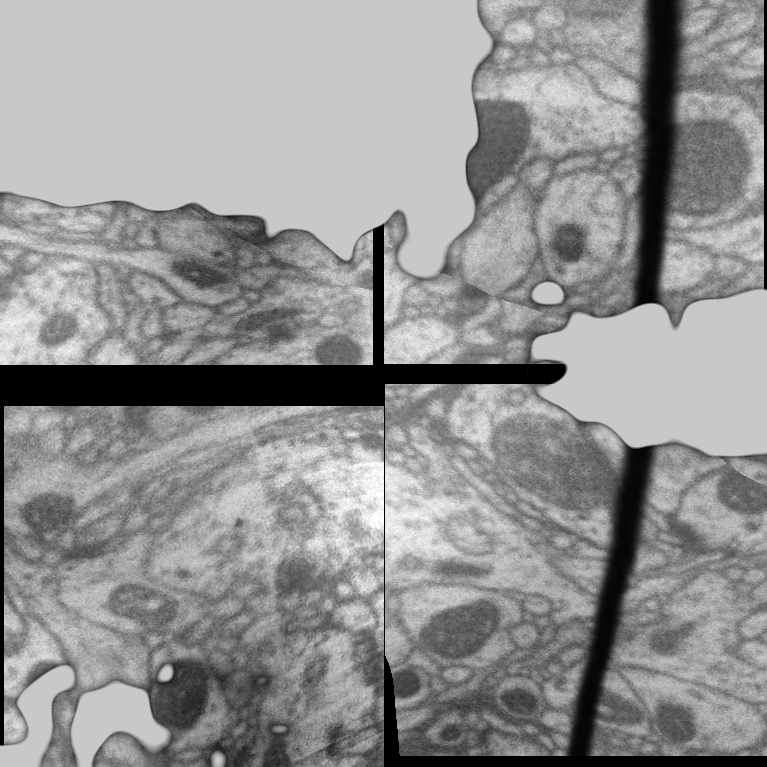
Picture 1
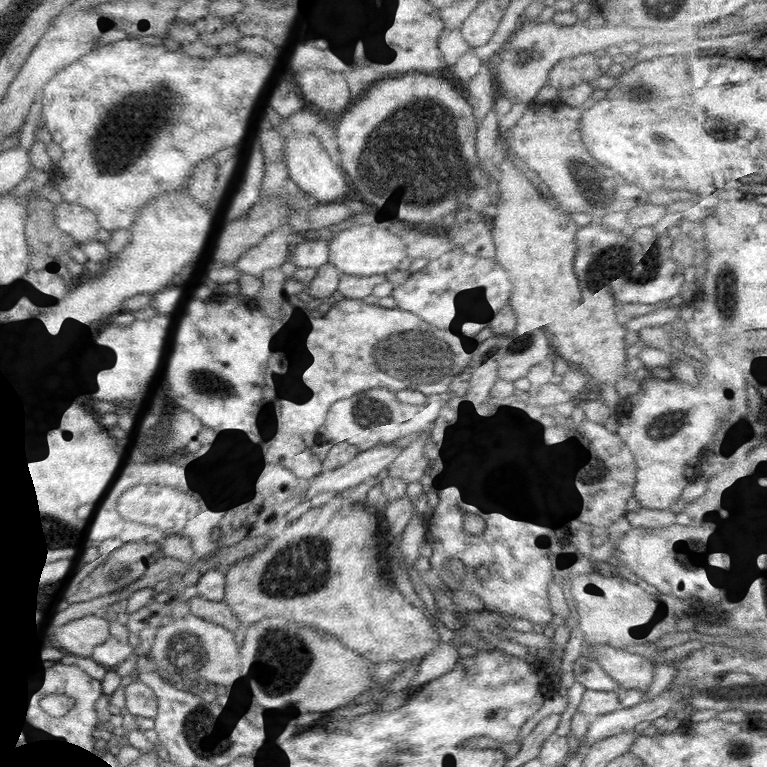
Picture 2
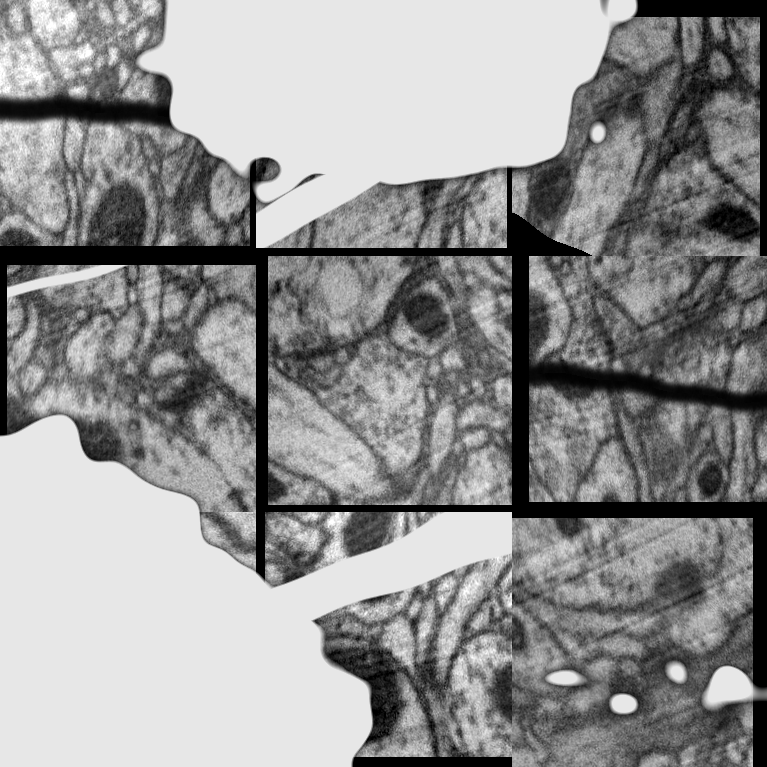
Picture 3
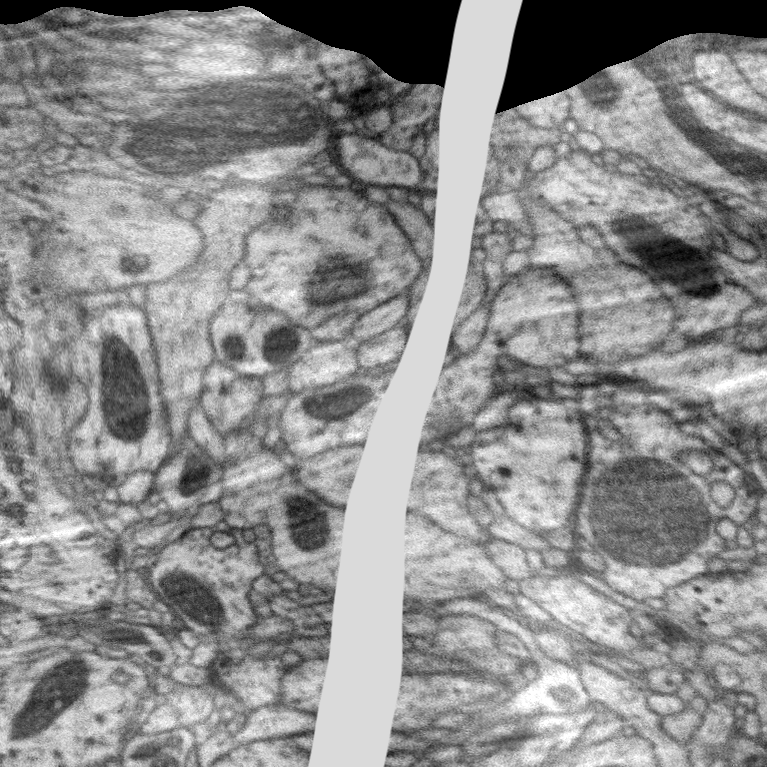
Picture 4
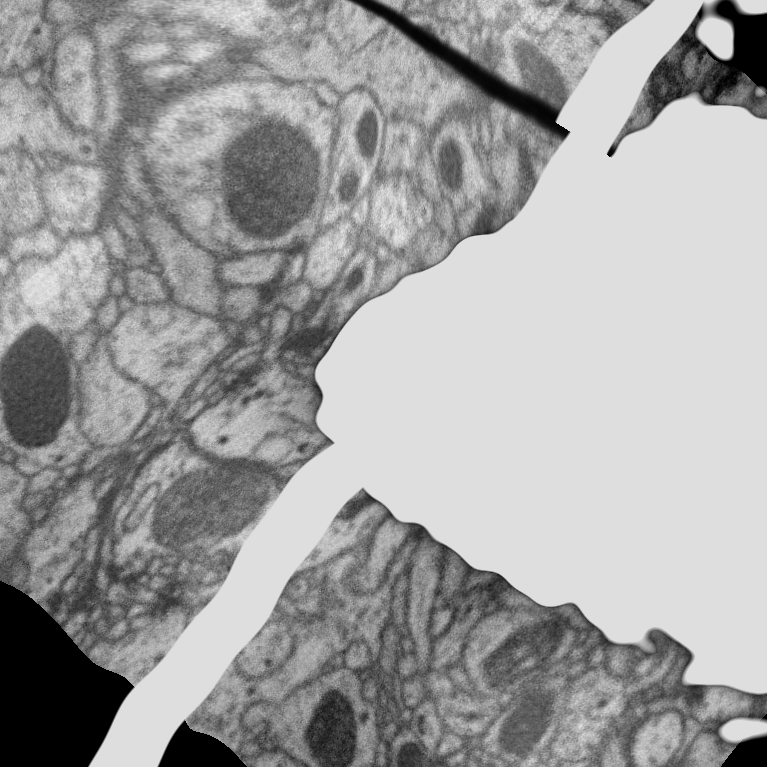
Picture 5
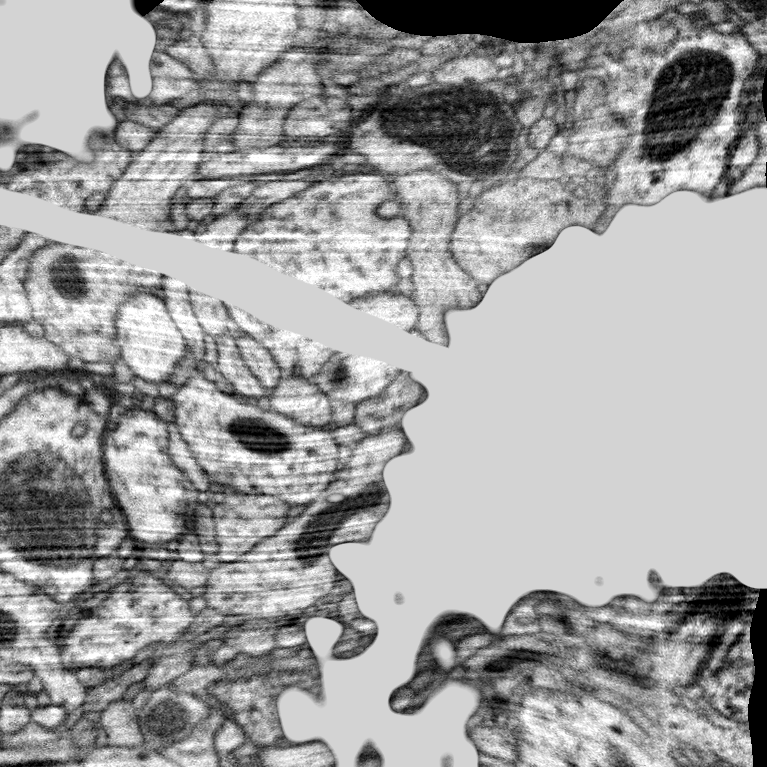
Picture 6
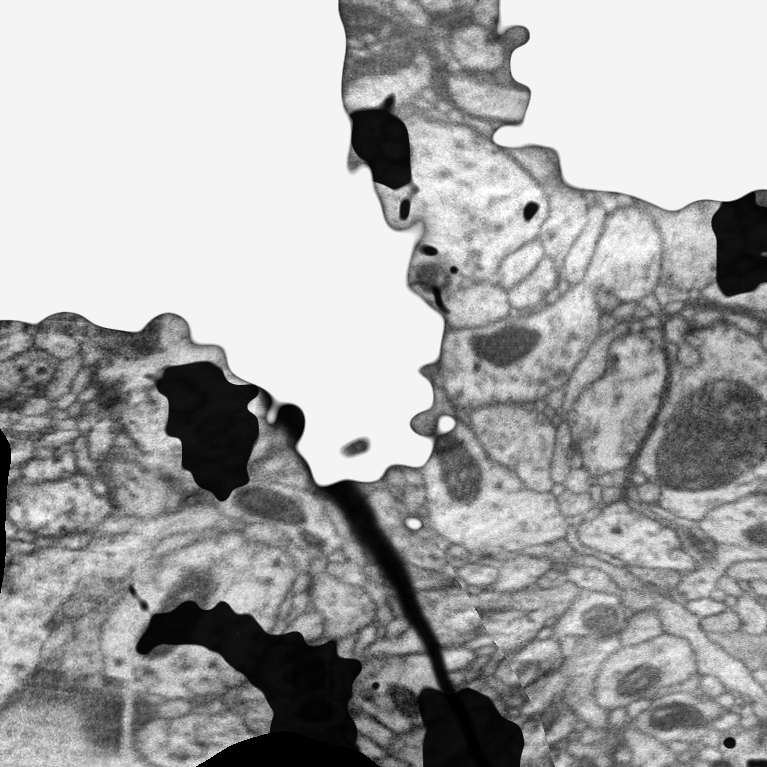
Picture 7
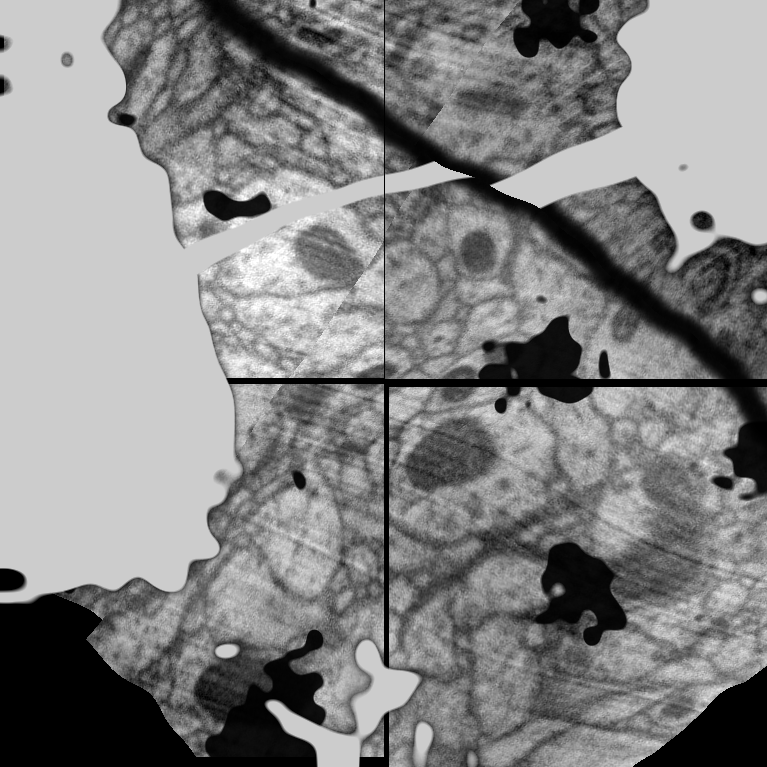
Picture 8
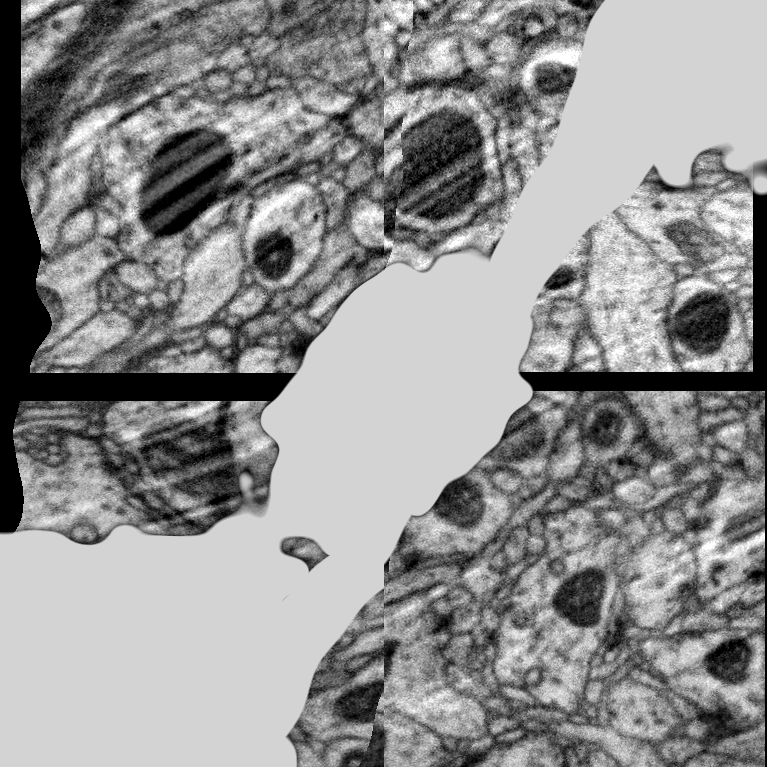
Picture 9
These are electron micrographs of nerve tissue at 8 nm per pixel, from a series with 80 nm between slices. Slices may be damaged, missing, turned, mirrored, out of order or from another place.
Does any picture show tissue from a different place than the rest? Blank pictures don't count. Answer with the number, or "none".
3

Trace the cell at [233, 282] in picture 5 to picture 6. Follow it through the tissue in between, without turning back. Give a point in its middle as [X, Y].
[256, 358]

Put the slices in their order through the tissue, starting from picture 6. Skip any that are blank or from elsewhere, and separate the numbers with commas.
6, 7, 4, 8, 5, 1, 9, 2

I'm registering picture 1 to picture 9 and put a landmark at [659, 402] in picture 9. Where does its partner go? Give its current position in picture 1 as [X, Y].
[137, 766]

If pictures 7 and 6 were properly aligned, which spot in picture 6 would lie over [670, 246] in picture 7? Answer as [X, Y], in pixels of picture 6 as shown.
[104, 317]

